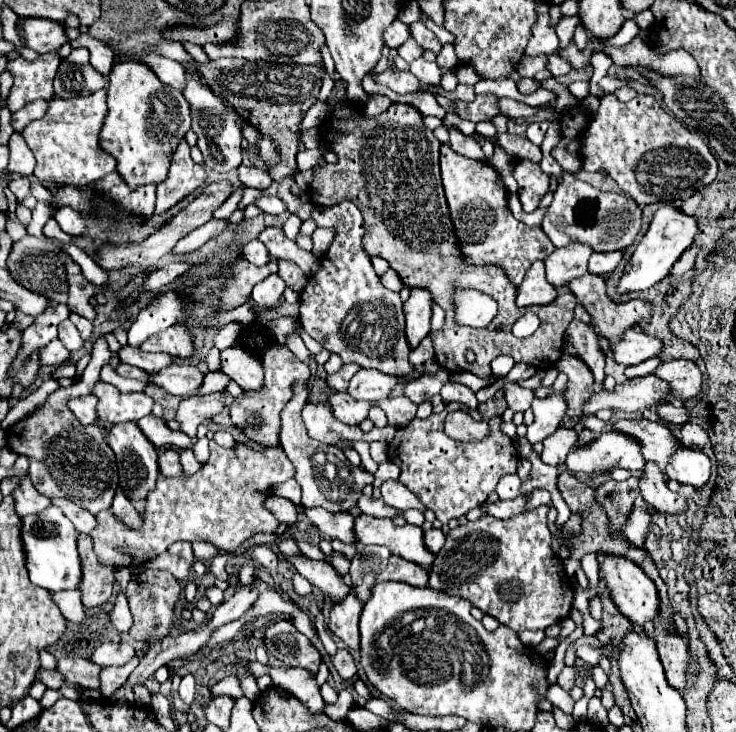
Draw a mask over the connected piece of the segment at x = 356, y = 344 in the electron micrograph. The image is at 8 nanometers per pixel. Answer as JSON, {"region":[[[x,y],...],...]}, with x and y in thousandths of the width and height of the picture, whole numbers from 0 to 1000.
{"region":[[[465,275],[451,283],[440,280],[424,280],[424,302],[432,310],[451,310],[457,316],[454,329],[438,354],[438,365],[429,376],[418,381],[418,389],[410,398],[410,411],[408,411],[408,441],[413,452],[435,466],[448,482],[459,482],[467,496],[486,496],[489,501],[505,501],[519,510],[533,510],[533,512],[552,512],[563,501],[554,490],[557,485],[557,471],[552,463],[552,441],[549,441],[549,428],[546,428],[546,411],[543,403],[524,395],[516,387],[516,378],[511,376],[503,348],[497,346],[492,329],[495,329],[495,299],[489,286],[478,275]]]}

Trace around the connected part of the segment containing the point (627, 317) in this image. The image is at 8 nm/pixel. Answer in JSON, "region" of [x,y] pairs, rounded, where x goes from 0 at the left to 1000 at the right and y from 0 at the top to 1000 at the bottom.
{"region":[[[796,373],[793,378],[777,384],[777,389],[772,389],[772,398],[777,398],[785,408],[785,414],[791,414],[796,419],[796,425],[804,433],[804,447],[813,452],[813,460],[818,460],[823,469],[837,471],[842,466],[842,460],[853,452],[867,447],[867,441],[886,436],[886,425],[889,417],[872,408],[859,408],[851,414],[837,414],[826,400],[823,400],[823,381],[815,376],[802,376]]]}

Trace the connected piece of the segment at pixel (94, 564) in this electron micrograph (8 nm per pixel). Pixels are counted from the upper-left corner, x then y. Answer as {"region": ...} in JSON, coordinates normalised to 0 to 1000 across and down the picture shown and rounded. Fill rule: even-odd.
{"region":[[[106,731],[106,750],[114,772],[114,796],[109,799],[111,824],[117,829],[133,829],[144,824],[155,805],[155,775],[136,769],[133,758],[128,755],[128,739],[122,731]]]}

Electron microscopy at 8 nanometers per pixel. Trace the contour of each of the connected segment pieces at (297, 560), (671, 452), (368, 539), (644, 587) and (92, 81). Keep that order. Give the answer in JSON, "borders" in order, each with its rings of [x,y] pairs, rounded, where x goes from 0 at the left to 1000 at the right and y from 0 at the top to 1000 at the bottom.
{"borders":[[[[413,758],[408,761],[389,761],[402,780],[421,794],[427,805],[432,805],[440,813],[440,821],[446,824],[462,824],[476,810],[476,802],[462,791],[462,786],[446,772],[443,766],[427,766]]],[[[878,572],[875,575],[840,575],[837,581],[832,581],[832,586],[870,597],[870,605],[875,608],[875,624],[891,633],[894,641],[902,646],[902,652],[905,652],[905,635],[927,611],[927,605],[913,594],[913,589],[902,578],[886,578]]],[[[489,704],[484,709],[484,736],[495,745],[522,745],[530,750],[533,758],[541,758],[576,775],[584,775],[592,764],[592,758],[576,745],[576,725],[568,717],[538,720],[530,709],[508,709],[500,704]]],[[[823,758],[821,766],[815,769],[815,788],[823,791],[823,799],[832,807],[832,821],[845,835],[845,840],[851,840],[859,848],[859,854],[875,857],[878,851],[889,851],[894,846],[894,840],[897,840],[894,805],[891,805],[889,794],[864,769],[845,764],[845,761]]],[[[82,86],[73,105],[73,133],[98,135],[109,130],[125,130],[133,122],[144,119],[141,102],[136,102],[125,89],[98,89]]]]}

